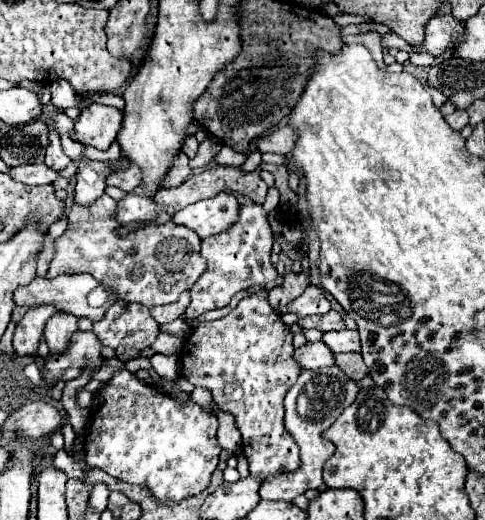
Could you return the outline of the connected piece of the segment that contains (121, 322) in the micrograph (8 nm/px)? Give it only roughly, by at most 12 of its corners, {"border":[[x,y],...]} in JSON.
{"border":[[119,299],[93,325],[121,361],[139,357],[159,325],[145,305]]}

